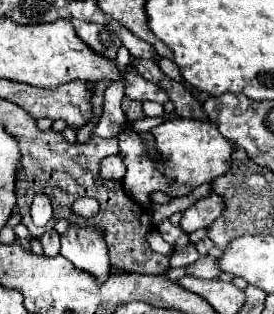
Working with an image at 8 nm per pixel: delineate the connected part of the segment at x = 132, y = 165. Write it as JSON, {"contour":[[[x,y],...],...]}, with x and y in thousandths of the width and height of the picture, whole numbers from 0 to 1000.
{"contour":[[[631,379],[558,404],[544,424],[558,430],[566,481],[580,487],[573,506],[551,500],[507,424],[478,411],[449,411],[434,424],[434,494],[464,525],[449,589],[456,589],[456,608],[515,653],[544,653],[551,615],[566,608],[595,608],[617,627],[675,627],[712,596],[792,570],[836,538],[850,468],[828,443],[807,436],[792,404],[763,385]]]}

